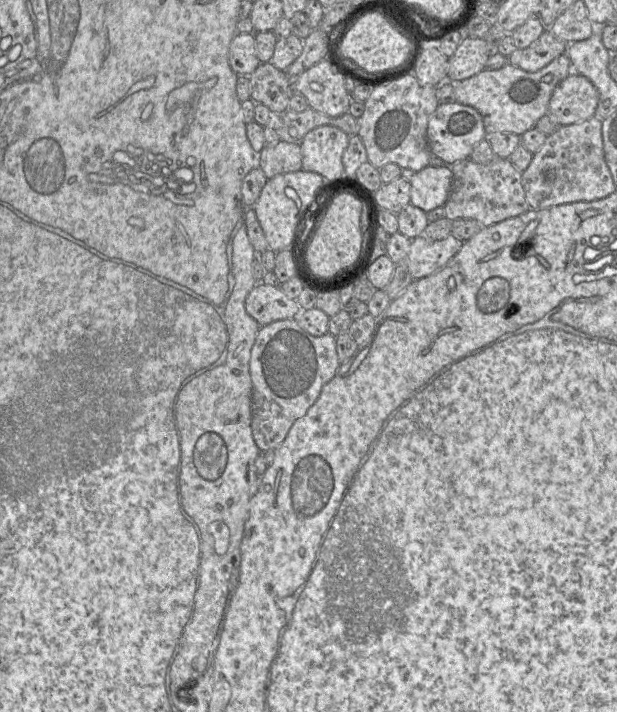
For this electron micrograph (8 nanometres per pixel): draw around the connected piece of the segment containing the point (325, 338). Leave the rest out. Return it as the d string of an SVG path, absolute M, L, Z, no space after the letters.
M284 319L260 327L249 360L251 379L251 430L260 451L275 451L285 440L294 422L315 403L325 384L340 366L336 352L336 337L326 333L313 336L302 329L295 319Z

